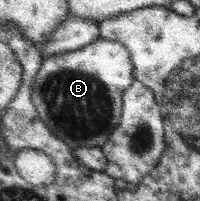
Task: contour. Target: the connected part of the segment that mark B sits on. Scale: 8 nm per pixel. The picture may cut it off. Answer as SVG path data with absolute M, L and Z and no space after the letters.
M99 39L76 51L51 54L43 60L41 72L37 74L33 90L33 101L41 119L61 141L65 141L75 151L81 147L91 147L101 151L109 136L121 123L125 91L135 79L135 65L132 53L120 42Z

